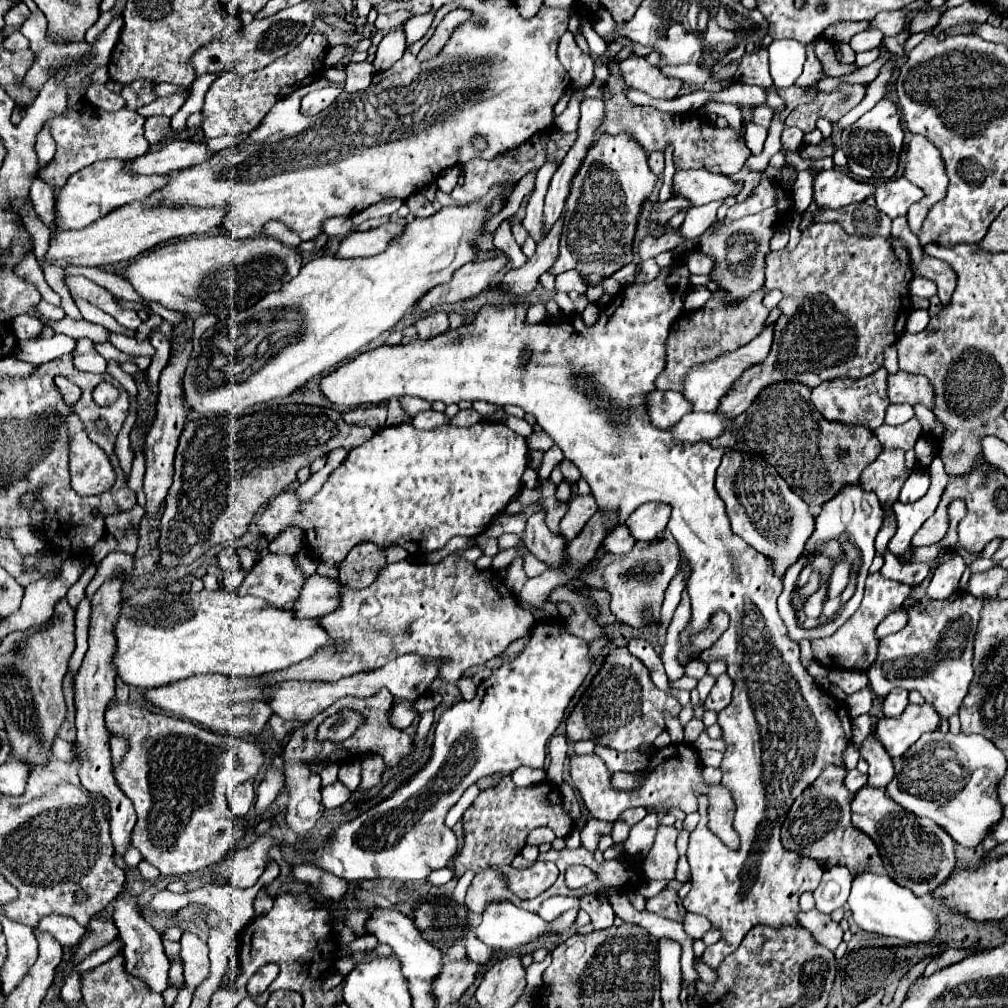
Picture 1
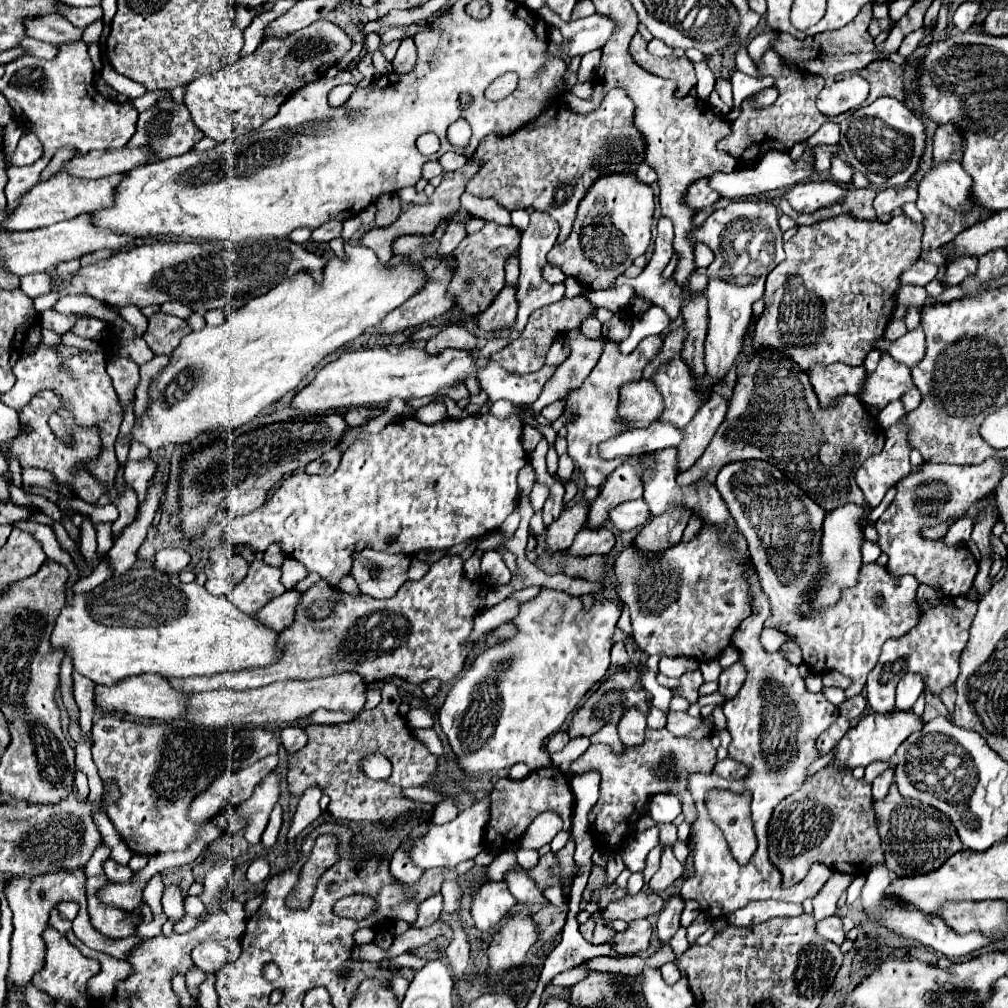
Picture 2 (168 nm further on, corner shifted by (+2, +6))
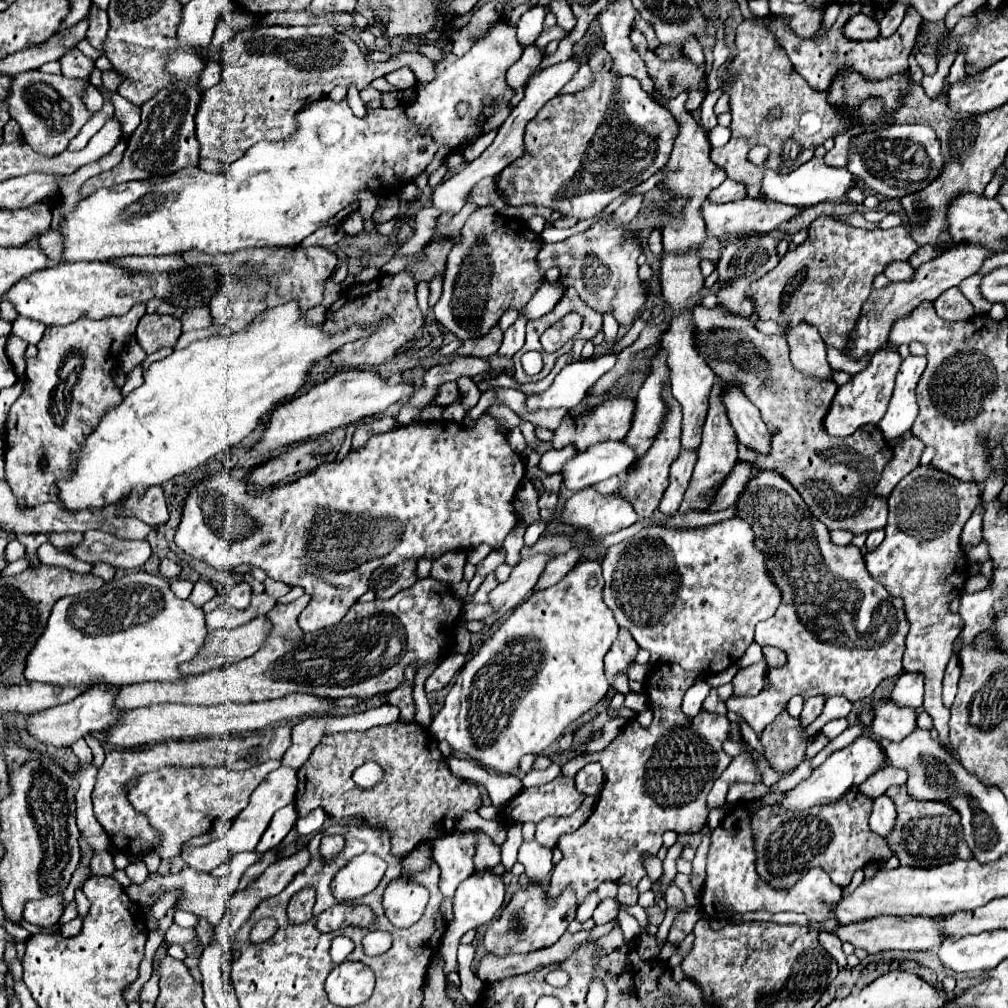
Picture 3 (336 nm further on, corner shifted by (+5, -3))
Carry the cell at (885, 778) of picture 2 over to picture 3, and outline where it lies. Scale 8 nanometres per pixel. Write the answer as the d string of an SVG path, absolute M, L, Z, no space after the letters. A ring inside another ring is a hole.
M881 795L873 801L873 811L871 811L871 829L877 835L887 835L895 823L895 805L887 795Z

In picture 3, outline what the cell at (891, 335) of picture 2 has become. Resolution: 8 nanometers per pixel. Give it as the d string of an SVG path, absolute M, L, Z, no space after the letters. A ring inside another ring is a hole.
M887 341L887 345L881 347L881 351L877 351L877 355L873 355L871 363L861 373L857 373L849 383L839 387L839 391L829 407L829 413L825 417L825 429L829 431L829 435L847 437L847 435L855 433L857 427L861 427L861 425L869 425L869 423L877 425L883 419L885 407L893 395L895 375L899 371L899 365L901 365L901 355Z

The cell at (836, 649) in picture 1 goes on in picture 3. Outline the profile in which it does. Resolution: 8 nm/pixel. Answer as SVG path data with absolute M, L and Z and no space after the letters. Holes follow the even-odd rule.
M761 471L751 477L739 495L737 517L747 521L755 533L755 547L765 555L765 571L769 579L781 591L781 607L767 621L761 621L755 627L755 641L759 645L773 645L787 653L787 665L781 669L771 669L771 687L761 691L755 697L731 697L725 701L727 709L741 715L759 735L787 705L793 695L813 697L813 695L841 695L851 703L869 697L875 687L887 679L901 673L901 657L905 649L905 637L909 633L909 619L901 599L889 595L885 587L871 579L865 559L859 547L855 545L835 545L831 543L829 529L813 517L801 495L777 473ZM815 579L835 579L829 585L823 585L815 591Z

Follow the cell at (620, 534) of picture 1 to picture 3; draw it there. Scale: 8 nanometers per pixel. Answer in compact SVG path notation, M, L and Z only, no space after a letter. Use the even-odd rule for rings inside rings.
M571 549L565 555L559 555L557 559L551 559L539 579L539 583L535 585L535 589L547 589L555 583L559 583L573 567L577 567L577 563L581 563L583 553L579 549Z

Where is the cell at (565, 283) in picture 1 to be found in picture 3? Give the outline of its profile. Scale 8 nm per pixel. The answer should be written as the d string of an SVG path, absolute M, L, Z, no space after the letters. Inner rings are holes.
M481 207L463 225L461 239L447 259L441 299L433 307L435 319L459 339L485 335L507 307L525 307L545 283L535 259L543 241L527 225L517 223L525 221L497 215L493 207Z

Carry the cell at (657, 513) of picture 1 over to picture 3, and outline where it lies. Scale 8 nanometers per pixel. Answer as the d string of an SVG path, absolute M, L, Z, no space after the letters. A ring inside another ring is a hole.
M593 487L577 491L565 505L561 519L573 527L585 527L593 535L609 535L639 521L627 499L599 495Z

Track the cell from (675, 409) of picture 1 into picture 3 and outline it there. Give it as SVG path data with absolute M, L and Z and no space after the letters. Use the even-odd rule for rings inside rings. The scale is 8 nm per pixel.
M615 397L607 399L599 407L595 407L587 417L579 419L577 423L571 423L567 417L561 421L559 429L555 429L553 447L563 449L565 445L575 445L577 451L585 451L587 447L599 443L599 441L623 441L633 425L633 411L635 411L635 399L631 397Z

